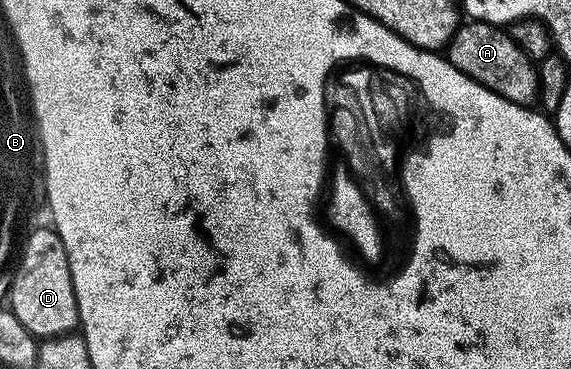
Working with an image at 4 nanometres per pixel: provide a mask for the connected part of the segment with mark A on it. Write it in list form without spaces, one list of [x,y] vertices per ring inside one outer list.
[[[460,22],[455,36],[445,48],[446,59],[473,81],[522,107],[530,107],[539,98],[539,73],[536,64],[522,52],[508,32],[494,23]]]

